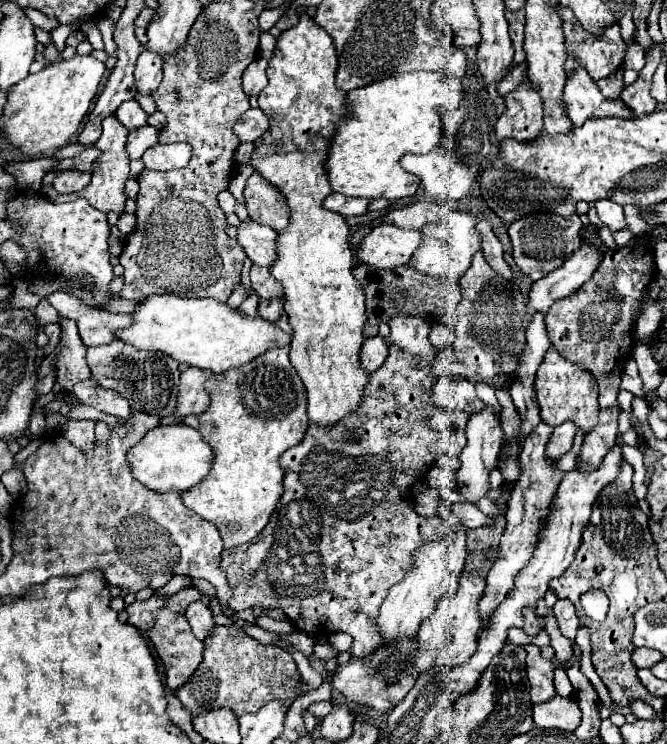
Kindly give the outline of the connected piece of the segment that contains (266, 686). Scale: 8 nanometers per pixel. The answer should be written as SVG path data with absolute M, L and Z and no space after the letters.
M216 625L204 639L204 661L190 677L186 685L176 691L176 697L192 713L200 715L214 707L230 707L238 717L244 713L256 713L266 701L280 699L290 703L290 687L298 681L298 667L294 659L276 645L262 645L248 637L238 627Z

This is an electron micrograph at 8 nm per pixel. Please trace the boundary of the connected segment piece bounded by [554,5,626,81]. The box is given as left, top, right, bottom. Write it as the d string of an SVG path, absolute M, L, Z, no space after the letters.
M554 5L554 9L558 11L560 19L562 19L562 31L564 31L564 47L566 47L566 73L572 73L576 71L578 67L586 69L590 73L590 77L594 81L598 79L604 79L608 75L612 75L624 61L624 55L626 55L626 43L620 35L620 25L614 23L610 27L604 29L602 35L590 35L580 23L578 19L574 17L574 13L566 7L560 7L560 5Z

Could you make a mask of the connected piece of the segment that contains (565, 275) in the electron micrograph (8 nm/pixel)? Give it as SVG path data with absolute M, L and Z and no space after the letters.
M584 243L570 259L564 261L560 269L534 281L528 291L524 323L528 325L534 313L546 315L546 311L554 301L572 295L584 281L590 279L598 263L600 263L600 249Z

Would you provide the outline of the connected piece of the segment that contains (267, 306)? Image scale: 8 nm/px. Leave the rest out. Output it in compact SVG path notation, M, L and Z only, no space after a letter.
M262 299L258 305L258 315L268 321L278 321L284 313L284 299Z

